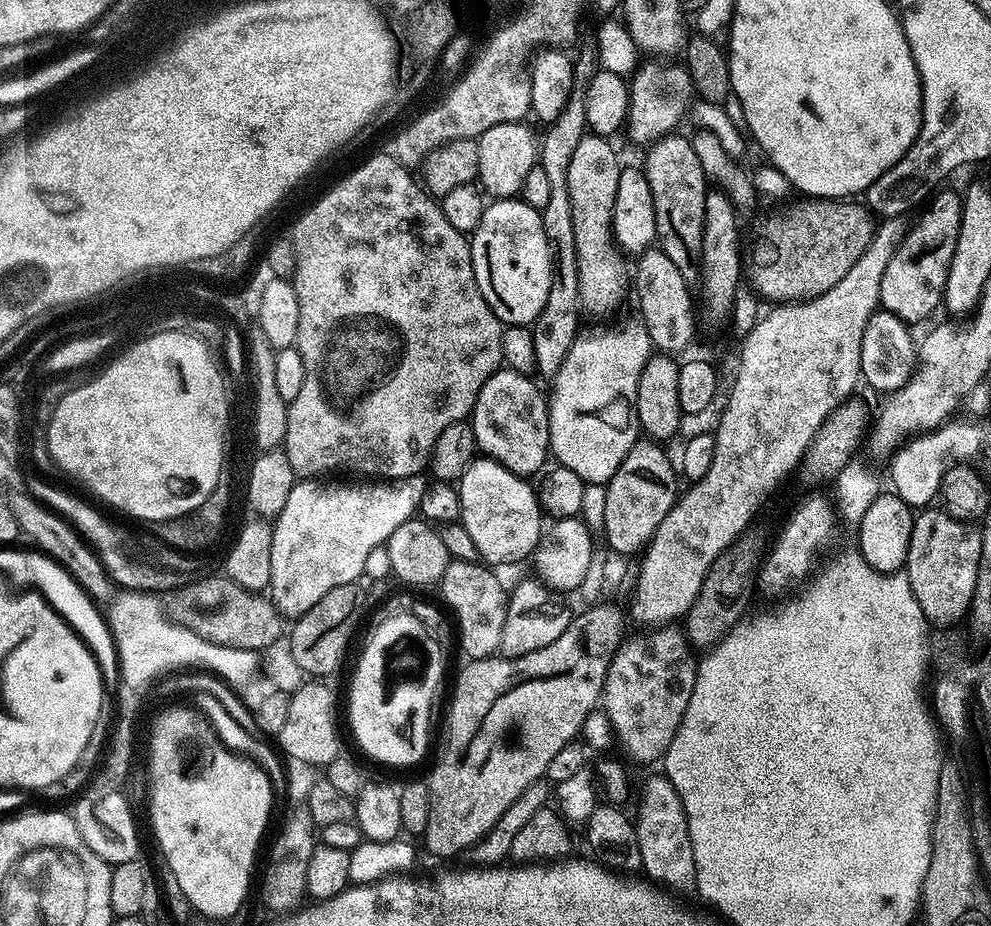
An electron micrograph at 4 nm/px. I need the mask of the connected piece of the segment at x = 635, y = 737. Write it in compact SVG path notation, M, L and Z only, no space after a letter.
M660 626L653 632L649 640L629 635L621 644L608 667L602 697L615 743L644 764L659 761L670 746L682 714L686 714L698 663L697 657L692 657L693 645L679 627Z

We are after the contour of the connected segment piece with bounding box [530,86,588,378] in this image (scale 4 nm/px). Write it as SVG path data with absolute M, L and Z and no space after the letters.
M573 87L572 97L568 99L567 106L556 120L547 125L548 128L542 132L542 139L538 144L538 162L542 170L546 170L546 179L550 181L550 202L540 209L542 218L542 230L546 230L546 242L552 247L552 281L550 282L550 294L546 294L546 306L538 314L538 318L533 320L530 327L534 338L534 352L536 354L536 368L545 378L551 378L562 366L566 354L570 354L570 346L578 339L580 328L580 291L578 290L578 258L576 257L576 243L574 242L574 218L570 210L570 190L568 189L568 171L570 170L570 158L574 158L574 150L578 147L578 142L586 134L588 123L586 122L586 106L584 105L584 88Z

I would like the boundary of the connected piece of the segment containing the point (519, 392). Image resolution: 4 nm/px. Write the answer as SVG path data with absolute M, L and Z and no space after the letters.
M501 367L489 378L486 386L482 386L470 417L477 449L515 476L525 478L532 478L536 471L539 473L550 460L548 401L532 378L523 372L515 372L513 368Z

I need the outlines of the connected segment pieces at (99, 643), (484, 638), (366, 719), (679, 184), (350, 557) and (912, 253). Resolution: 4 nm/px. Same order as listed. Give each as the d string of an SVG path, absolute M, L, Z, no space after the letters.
M12 546L12 554L8 554L8 566L14 572L11 583L24 590L39 592L56 609L56 613L76 631L77 636L88 645L89 650L96 657L96 665L100 667L100 675L104 677L105 681L119 681L120 666L116 653L117 643L114 639L113 629L108 629L107 622L100 617L101 609L58 561L39 550L31 551L23 552L19 547Z
M449 559L446 570L442 574L442 578L438 582L438 589L444 595L443 603L450 609L451 615L456 615L455 623L458 625L458 648L465 652L465 657L473 660L485 660L487 656L493 655L499 649L500 639L502 638L502 626L506 622L506 610L508 609L509 593L504 592L504 588L500 585L500 580L495 576L491 567L485 566L483 563L475 560L453 560Z
M407 611L396 616L386 616L372 632L368 645L360 652L360 661L352 672L352 689L348 692L348 720L356 735L356 744L372 760L380 764L393 764L404 768L416 764L428 752L428 727L432 724L432 703L436 691L444 680L445 649Z
M669 134L660 137L647 149L648 157L642 161L646 178L650 182L650 194L654 198L654 218L656 219L656 240L659 248L682 270L682 274L692 278L697 275L702 254L704 237L704 211L710 183L704 177L702 165L694 154L694 146L687 135Z
M423 475L408 476L404 480L389 480L387 482L360 482L364 484L320 484L316 478L300 478L292 485L290 490L290 498L286 498L286 506L280 512L279 519L276 520L272 528L273 546L270 555L270 580L268 588L270 589L270 599L275 604L277 610L280 611L281 617L299 618L306 615L310 609L315 606L322 598L326 598L326 594L330 594L330 590L334 590L334 586L342 586L343 584L354 584L359 575L364 574L366 566L366 557L370 555L370 550L379 544L387 545L390 534L394 534L394 530L398 530L398 526L402 526L402 522L413 519L417 515L420 507L420 499L426 487L426 480Z
M942 192L927 205L928 213L917 224L913 223L904 235L904 241L882 274L880 302L882 308L893 312L908 326L924 320L937 307L941 307L948 271L954 258L954 250L960 233L960 206L962 200L952 192Z

